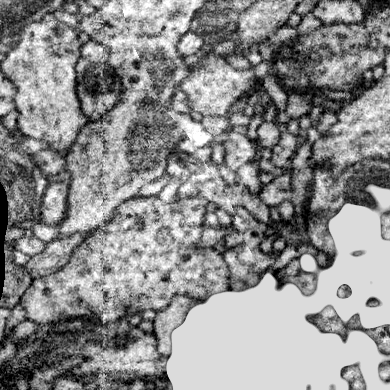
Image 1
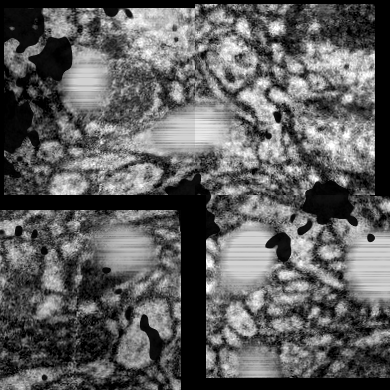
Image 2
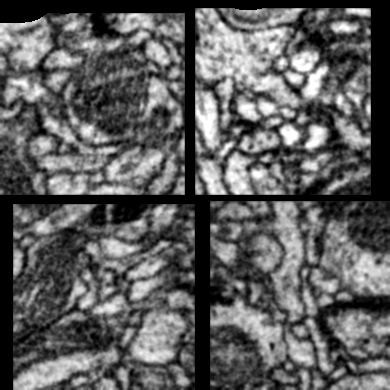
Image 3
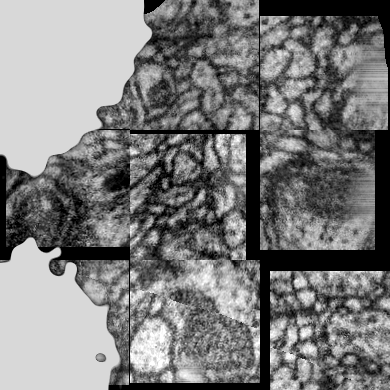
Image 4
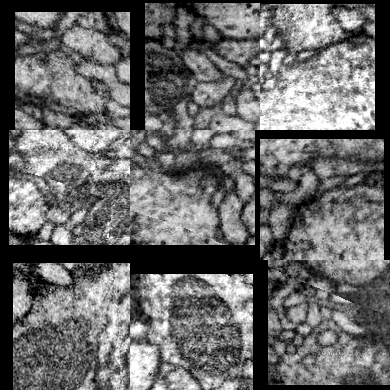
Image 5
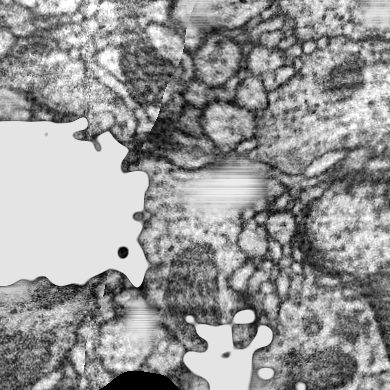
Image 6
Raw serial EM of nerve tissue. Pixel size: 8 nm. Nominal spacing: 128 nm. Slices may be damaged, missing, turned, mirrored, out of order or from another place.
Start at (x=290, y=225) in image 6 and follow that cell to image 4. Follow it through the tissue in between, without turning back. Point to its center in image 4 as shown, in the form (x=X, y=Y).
(x=235, y=229)

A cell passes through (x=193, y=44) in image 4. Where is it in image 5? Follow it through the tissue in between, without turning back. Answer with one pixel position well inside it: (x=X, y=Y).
(x=239, y=52)

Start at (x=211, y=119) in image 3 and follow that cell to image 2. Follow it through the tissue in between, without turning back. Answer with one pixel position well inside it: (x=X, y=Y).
(x=244, y=323)

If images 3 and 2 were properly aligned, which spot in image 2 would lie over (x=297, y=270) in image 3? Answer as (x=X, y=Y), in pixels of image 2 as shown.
(x=267, y=70)

